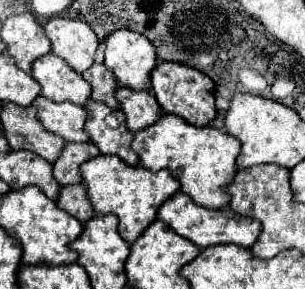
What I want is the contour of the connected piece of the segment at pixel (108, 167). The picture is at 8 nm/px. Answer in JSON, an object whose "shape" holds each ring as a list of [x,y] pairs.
{"shape":[[[98,155],[94,159],[88,159],[86,163],[82,163],[80,173],[84,177],[86,193],[94,211],[100,215],[114,213],[120,219],[118,233],[126,243],[136,241],[142,231],[156,219],[158,207],[180,189],[178,179],[170,175],[170,171],[162,169],[158,173],[152,173],[140,165],[132,167],[126,165],[118,155]]]}

